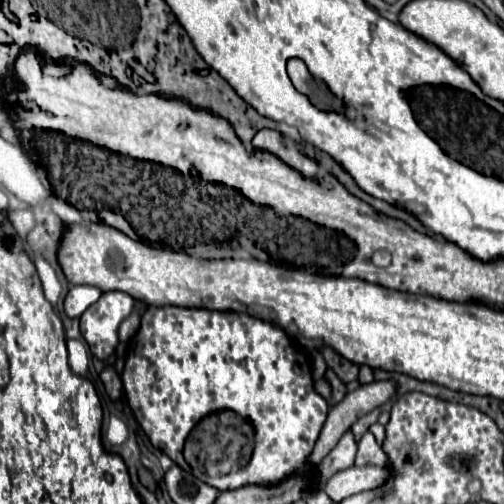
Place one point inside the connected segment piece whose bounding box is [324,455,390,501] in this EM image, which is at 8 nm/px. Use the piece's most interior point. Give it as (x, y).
(353, 480)

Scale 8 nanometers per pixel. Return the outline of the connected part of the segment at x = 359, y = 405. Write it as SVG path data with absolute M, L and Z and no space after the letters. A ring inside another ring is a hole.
M390 379L372 381L368 385L360 385L356 391L346 393L346 397L330 409L326 425L320 433L320 439L316 441L310 461L318 465L334 449L344 431L348 431L354 425L356 419L384 405L394 395L396 395L396 381Z

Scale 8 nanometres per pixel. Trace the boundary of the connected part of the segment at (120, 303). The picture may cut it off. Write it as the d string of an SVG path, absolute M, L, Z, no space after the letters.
M106 291L80 315L80 333L90 353L108 359L118 345L118 325L132 313L134 299L122 291Z

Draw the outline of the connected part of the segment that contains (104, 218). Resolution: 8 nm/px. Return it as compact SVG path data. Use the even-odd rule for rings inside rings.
M102 211L102 213L100 213L100 221L106 223L106 225L110 225L110 227L116 227L118 231L126 233L126 235L132 237L132 239L138 237L138 235L134 233L134 229L130 227L130 223L128 223L120 213L114 213L114 211Z

